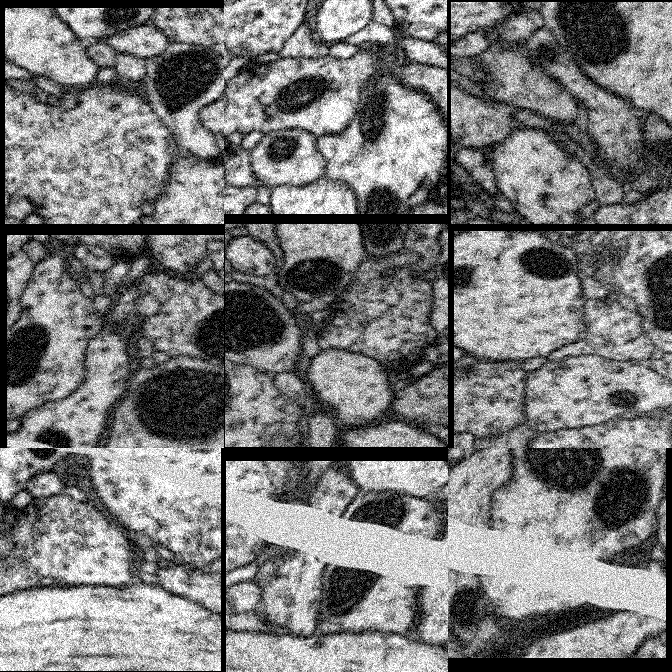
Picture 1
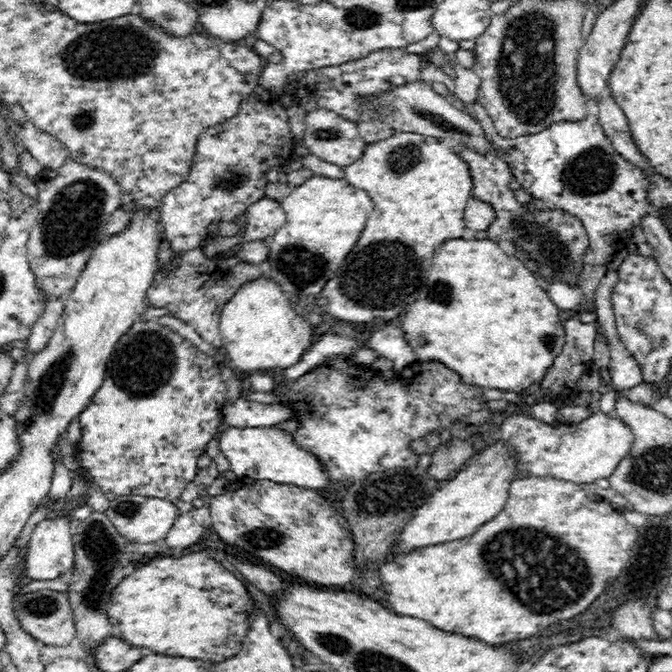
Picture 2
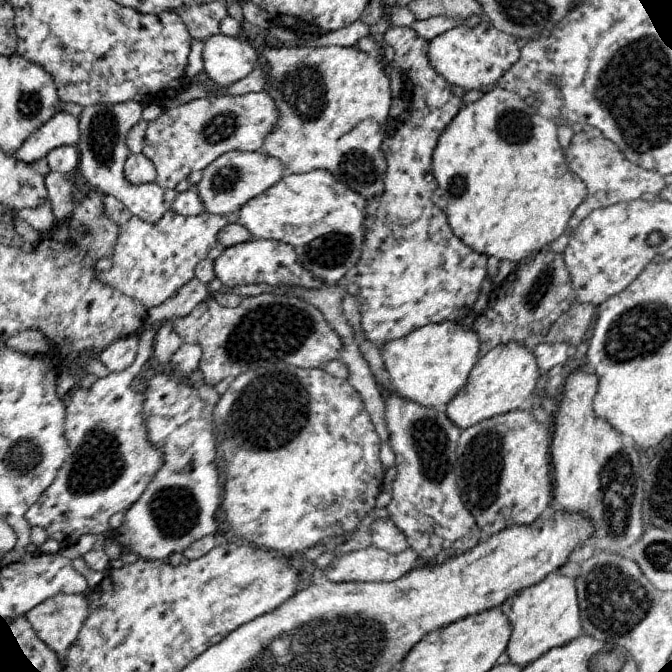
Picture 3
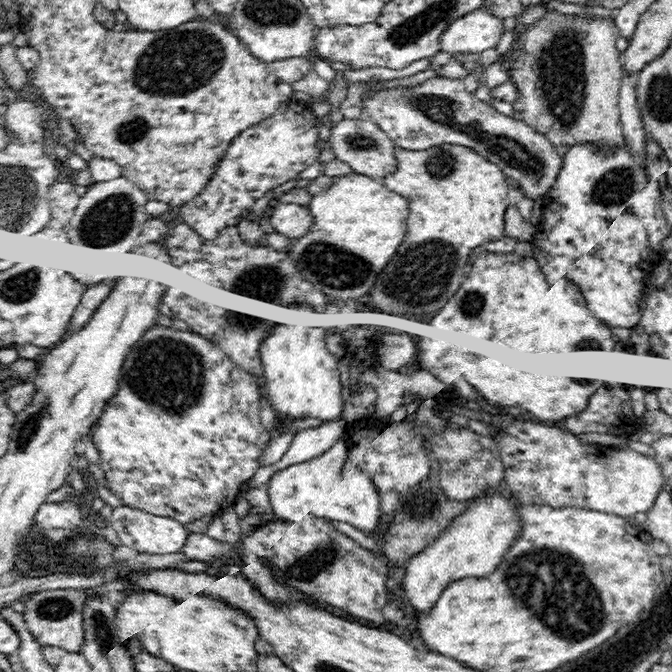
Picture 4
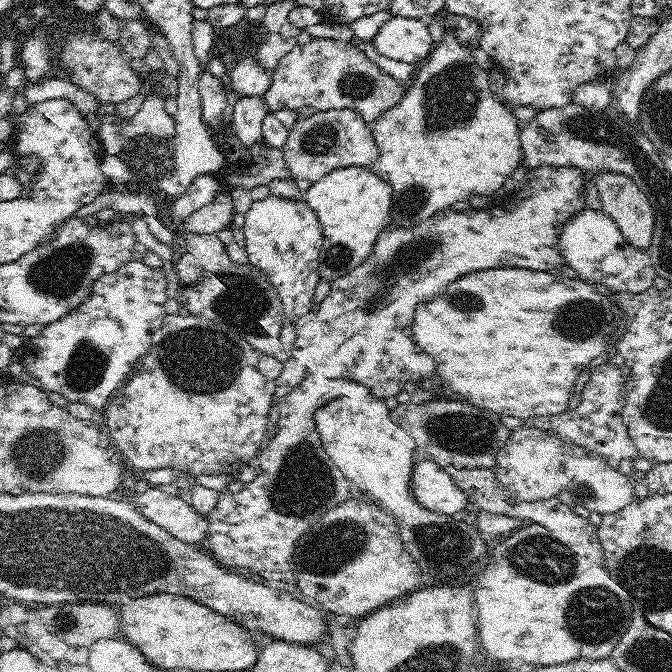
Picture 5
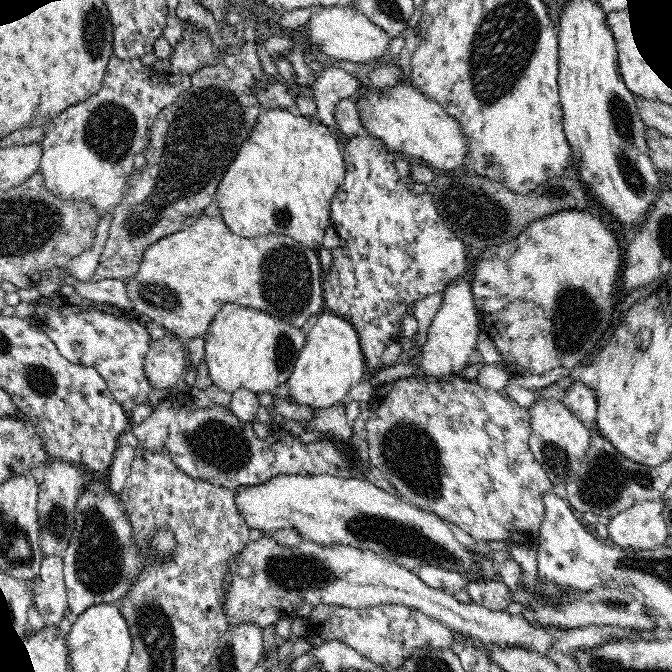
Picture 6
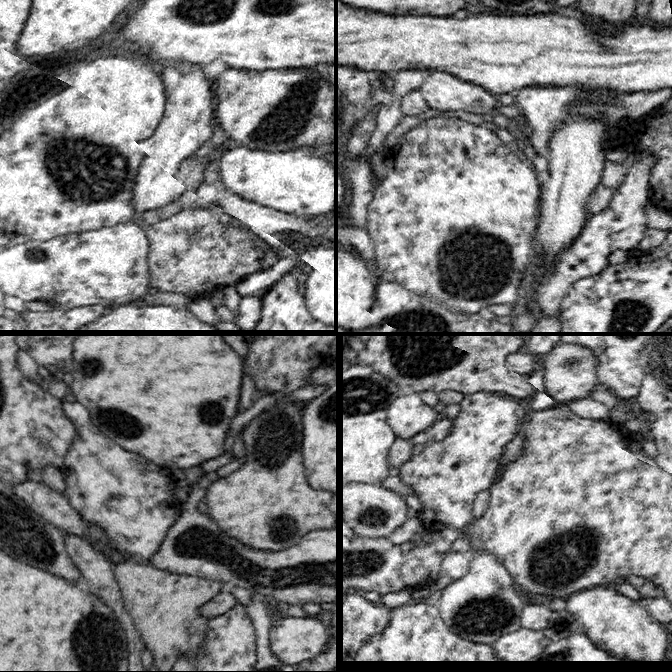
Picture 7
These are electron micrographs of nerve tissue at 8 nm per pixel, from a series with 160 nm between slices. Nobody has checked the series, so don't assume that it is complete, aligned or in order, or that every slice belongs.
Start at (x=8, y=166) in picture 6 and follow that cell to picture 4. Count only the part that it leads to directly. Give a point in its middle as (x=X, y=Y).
(x=670, y=14)

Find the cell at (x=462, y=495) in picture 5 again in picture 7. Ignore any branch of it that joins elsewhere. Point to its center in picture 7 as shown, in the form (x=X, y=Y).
(x=288, y=180)

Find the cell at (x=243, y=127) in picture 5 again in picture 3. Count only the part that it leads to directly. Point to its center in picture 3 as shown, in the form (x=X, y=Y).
(x=104, y=148)

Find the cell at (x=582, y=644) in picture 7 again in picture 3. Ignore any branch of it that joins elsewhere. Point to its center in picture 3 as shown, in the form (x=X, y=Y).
(x=0, y=100)

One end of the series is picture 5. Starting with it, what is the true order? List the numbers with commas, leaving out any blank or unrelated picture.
5, 3, 1, 7, 4, 2, 6

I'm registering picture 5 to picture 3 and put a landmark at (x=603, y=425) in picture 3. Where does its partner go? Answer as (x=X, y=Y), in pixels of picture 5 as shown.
(x=468, y=607)

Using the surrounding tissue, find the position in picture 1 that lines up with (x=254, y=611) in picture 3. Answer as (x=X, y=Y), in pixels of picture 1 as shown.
(x=86, y=573)

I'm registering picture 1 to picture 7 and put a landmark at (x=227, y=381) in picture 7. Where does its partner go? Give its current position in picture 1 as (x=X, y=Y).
(x=437, y=300)

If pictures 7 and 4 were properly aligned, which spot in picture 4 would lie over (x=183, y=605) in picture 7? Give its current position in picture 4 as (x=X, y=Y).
(x=567, y=105)

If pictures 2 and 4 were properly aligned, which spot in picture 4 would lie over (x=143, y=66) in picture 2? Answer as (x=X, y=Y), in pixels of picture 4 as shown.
(x=194, y=76)

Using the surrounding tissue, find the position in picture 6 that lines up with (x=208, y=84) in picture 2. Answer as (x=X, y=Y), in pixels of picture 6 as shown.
(x=150, y=488)

